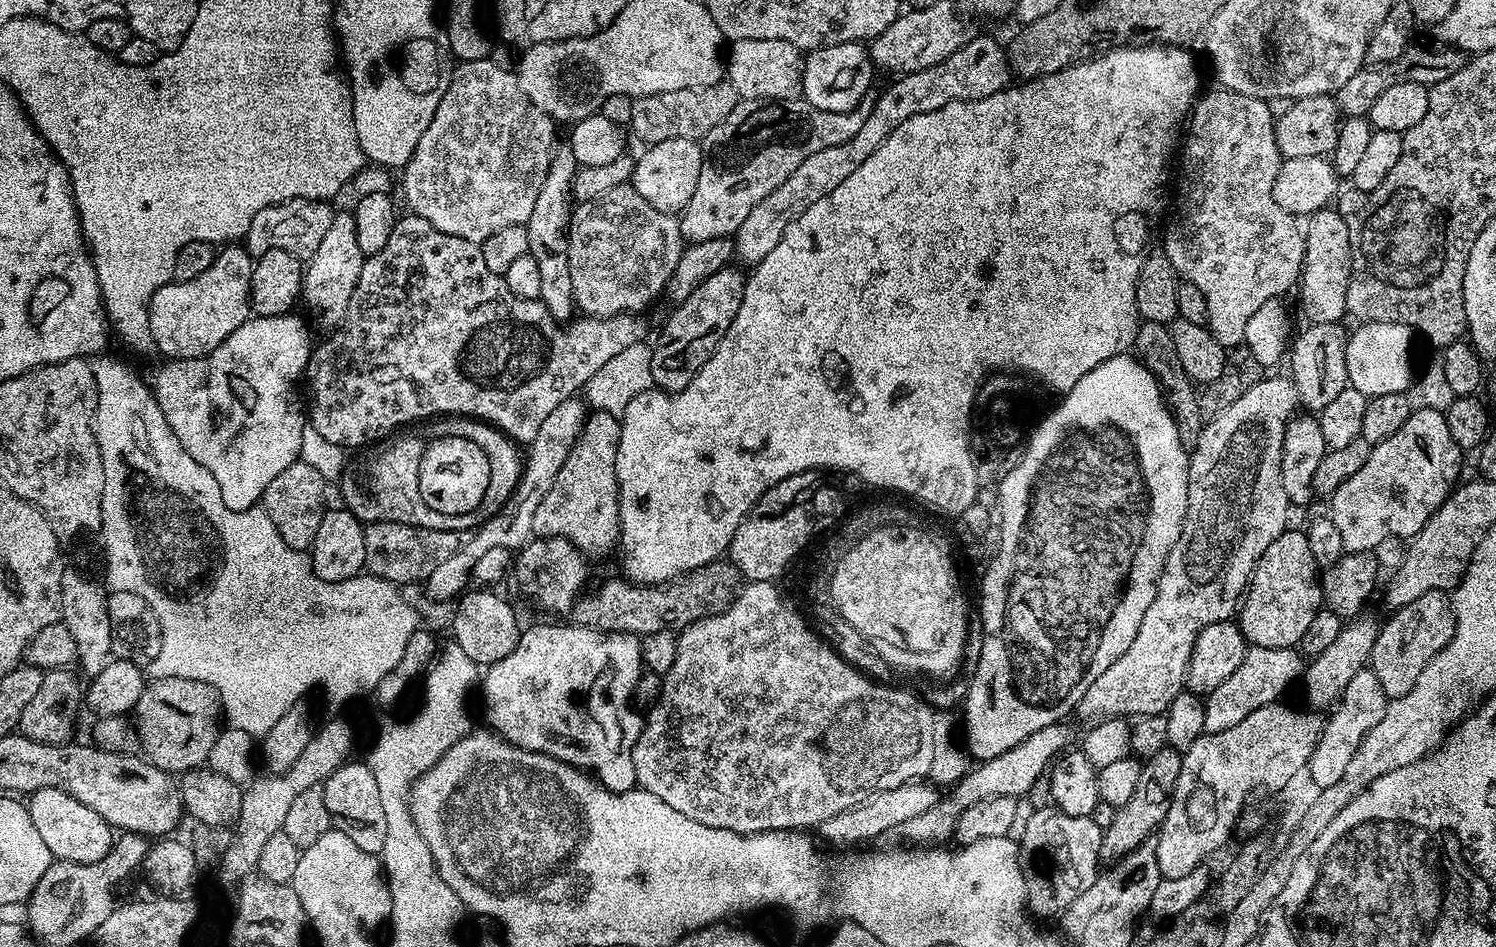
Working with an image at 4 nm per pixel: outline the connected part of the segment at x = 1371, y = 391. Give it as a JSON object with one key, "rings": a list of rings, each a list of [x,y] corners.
{"rings":[[[1370,320],[1361,323],[1347,337],[1346,364],[1351,387],[1363,396],[1373,397],[1395,392],[1407,392],[1414,380],[1412,374],[1413,329],[1394,320]]]}

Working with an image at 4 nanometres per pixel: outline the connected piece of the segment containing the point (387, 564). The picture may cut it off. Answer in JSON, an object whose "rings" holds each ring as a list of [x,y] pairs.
{"rings":[[[386,521],[365,523],[364,537],[366,538],[365,569],[380,580],[388,580],[397,586],[412,584],[415,580],[427,581],[428,575],[441,562],[446,562],[450,554],[460,549],[462,543],[462,536],[459,532],[418,529],[414,526]]]}

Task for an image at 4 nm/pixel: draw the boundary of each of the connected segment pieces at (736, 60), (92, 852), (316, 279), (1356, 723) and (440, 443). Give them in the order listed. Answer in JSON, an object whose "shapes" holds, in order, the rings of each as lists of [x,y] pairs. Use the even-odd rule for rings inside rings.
{"shapes":[[[[734,40],[726,52],[726,80],[752,102],[791,100],[801,91],[804,61],[801,49],[781,40]]],[[[40,788],[31,793],[27,805],[30,818],[53,858],[83,864],[96,864],[107,858],[114,843],[112,825],[94,814],[90,806],[82,806],[82,802],[78,802],[78,798],[69,792],[64,792],[61,788]]],[[[337,211],[331,220],[326,238],[322,238],[322,246],[307,261],[304,273],[303,299],[326,323],[332,324],[343,321],[344,312],[348,308],[350,298],[353,296],[354,286],[361,276],[365,254],[358,247],[356,217],[353,213]]],[[[1366,666],[1350,678],[1350,686],[1346,686],[1344,695],[1331,709],[1330,715],[1324,723],[1324,731],[1320,734],[1320,741],[1316,744],[1314,754],[1308,759],[1307,775],[1312,775],[1317,789],[1326,786],[1334,786],[1346,774],[1346,766],[1350,766],[1350,760],[1354,758],[1360,743],[1382,722],[1384,712],[1388,709],[1388,695],[1382,690],[1378,678],[1372,673],[1371,667]]],[[[432,438],[424,446],[418,466],[418,488],[425,496],[426,502],[432,504],[434,510],[442,512],[463,512],[468,514],[473,511],[474,506],[479,505],[480,497],[490,487],[488,479],[488,459],[478,445],[469,440],[457,440],[455,438]]]]}

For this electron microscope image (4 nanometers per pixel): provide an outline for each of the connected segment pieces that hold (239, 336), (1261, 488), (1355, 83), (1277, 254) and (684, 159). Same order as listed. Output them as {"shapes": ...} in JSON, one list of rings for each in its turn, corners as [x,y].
{"shapes":[[[[294,314],[278,316],[253,315],[230,338],[226,338],[210,354],[189,360],[168,360],[150,380],[152,395],[170,430],[182,442],[186,454],[194,458],[210,474],[222,490],[226,506],[235,512],[257,507],[266,486],[286,470],[286,466],[301,459],[306,432],[306,412],[300,409],[296,383],[301,383],[309,359],[314,351],[314,340],[308,337],[308,328]]],[[[1287,375],[1272,376],[1269,380],[1268,377],[1261,378],[1257,384],[1250,386],[1250,390],[1246,390],[1246,394],[1242,394],[1242,398],[1238,398],[1238,402],[1234,402],[1234,406],[1226,406],[1226,410],[1222,410],[1222,414],[1218,414],[1201,427],[1200,437],[1196,447],[1191,449],[1188,462],[1188,505],[1186,506],[1186,518],[1182,526],[1182,534],[1178,538],[1178,542],[1173,546],[1167,560],[1164,561],[1164,569],[1160,572],[1160,580],[1156,583],[1156,593],[1146,610],[1146,614],[1142,614],[1142,622],[1138,626],[1136,635],[1134,635],[1134,640],[1130,644],[1129,649],[1106,670],[1106,674],[1101,674],[1098,678],[1094,678],[1094,682],[1085,691],[1085,696],[1078,705],[1078,712],[1081,712],[1082,715],[1096,716],[1092,718],[1133,718],[1132,716],[1145,718],[1158,716],[1167,713],[1170,702],[1174,702],[1174,698],[1179,692],[1185,691],[1188,664],[1192,660],[1192,651],[1196,645],[1198,634],[1202,629],[1214,622],[1231,620],[1237,615],[1238,605],[1241,603],[1248,587],[1248,582],[1252,578],[1252,572],[1256,569],[1256,564],[1260,560],[1260,555],[1264,553],[1266,546],[1270,546],[1270,542],[1274,542],[1274,538],[1281,536],[1289,527],[1288,508],[1290,509],[1290,501],[1286,494],[1286,486],[1282,486],[1282,454],[1284,453],[1284,435],[1288,427],[1290,427],[1290,421],[1297,415],[1299,404],[1300,395],[1298,390],[1294,386],[1292,379]]],[[[1410,44],[1405,48],[1403,55],[1394,62],[1360,69],[1358,74],[1354,74],[1354,77],[1346,82],[1346,85],[1334,93],[1334,99],[1341,113],[1347,117],[1367,115],[1374,99],[1378,98],[1378,95],[1382,94],[1383,90],[1389,89],[1390,86],[1394,86],[1402,80],[1431,86],[1443,78],[1448,78],[1450,74],[1456,73],[1466,63],[1465,55],[1454,46],[1444,46],[1438,50],[1440,51],[1428,46]]],[[[1217,87],[1215,89],[1216,92],[1208,92],[1205,91],[1203,95],[1199,97],[1199,100],[1196,102],[1195,106],[1193,107],[1190,113],[1190,119],[1187,121],[1186,124],[1186,135],[1183,137],[1182,140],[1182,148],[1184,144],[1184,153],[1180,156],[1180,181],[1175,181],[1174,184],[1174,192],[1176,188],[1176,213],[1172,216],[1172,221],[1167,224],[1166,227],[1163,229],[1164,232],[1164,245],[1162,245],[1162,251],[1165,256],[1170,258],[1170,262],[1173,266],[1176,267],[1177,273],[1184,280],[1189,280],[1190,282],[1194,282],[1194,286],[1198,286],[1198,290],[1202,290],[1202,295],[1206,297],[1206,306],[1208,307],[1208,322],[1207,327],[1211,328],[1212,333],[1218,338],[1218,342],[1220,345],[1226,350],[1236,350],[1244,344],[1244,335],[1246,334],[1246,324],[1250,322],[1250,316],[1254,314],[1254,310],[1258,310],[1258,306],[1262,306],[1267,302],[1267,300],[1274,300],[1280,297],[1283,297],[1283,292],[1287,290],[1288,287],[1293,287],[1294,282],[1299,281],[1300,273],[1304,270],[1304,232],[1302,231],[1301,225],[1300,228],[1298,225],[1297,217],[1291,216],[1289,212],[1286,210],[1282,210],[1282,206],[1278,206],[1278,202],[1274,198],[1274,182],[1278,178],[1278,174],[1280,173],[1280,166],[1282,163],[1282,157],[1280,154],[1280,147],[1278,146],[1278,142],[1276,141],[1276,120],[1274,119],[1274,112],[1272,116],[1272,112],[1270,109],[1269,101],[1260,100],[1257,96],[1247,96],[1246,94],[1242,94],[1241,92],[1229,92],[1227,88]]],[[[670,138],[666,142],[647,145],[643,151],[640,157],[635,157],[632,166],[632,188],[658,210],[679,213],[690,202],[694,186],[698,186],[698,174],[702,170],[700,144],[686,138]]]]}

